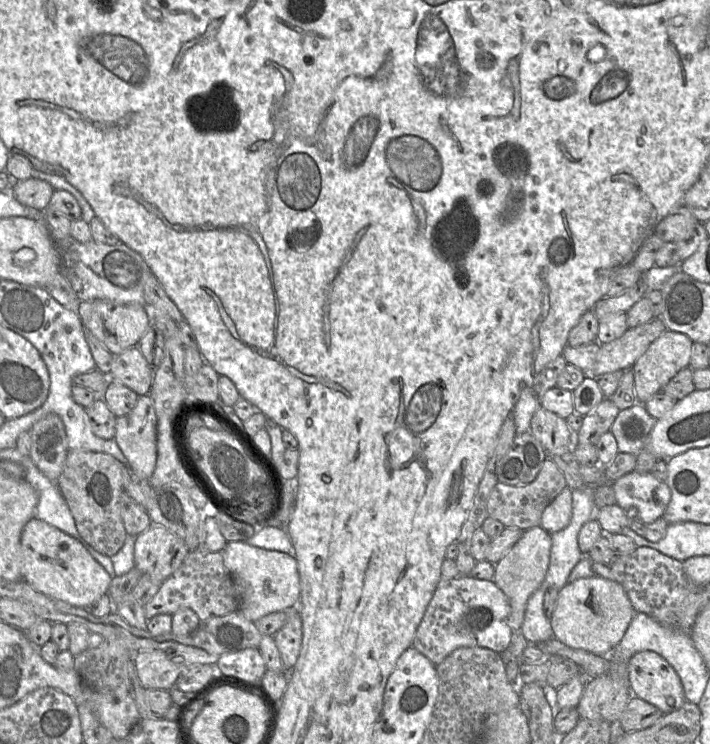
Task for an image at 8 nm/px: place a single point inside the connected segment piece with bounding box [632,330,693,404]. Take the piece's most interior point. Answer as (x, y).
(668, 354)

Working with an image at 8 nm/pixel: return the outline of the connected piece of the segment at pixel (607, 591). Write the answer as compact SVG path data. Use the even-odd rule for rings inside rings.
M594 575L567 583L560 591L551 618L554 637L573 649L601 656L610 653L623 638L635 610L621 584Z

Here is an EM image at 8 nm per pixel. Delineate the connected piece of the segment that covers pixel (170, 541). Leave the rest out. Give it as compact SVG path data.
M152 524L136 536L135 567L142 573L165 581L189 553L185 542L162 525Z

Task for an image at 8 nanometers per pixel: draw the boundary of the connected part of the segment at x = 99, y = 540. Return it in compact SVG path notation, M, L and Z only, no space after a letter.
M69 450L57 480L79 534L96 551L108 557L122 548L127 537L121 516L121 497L128 469L126 464L106 453Z

